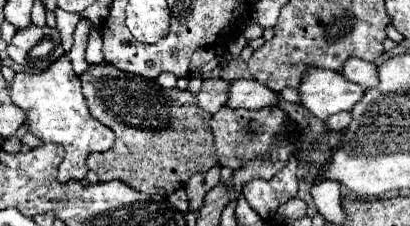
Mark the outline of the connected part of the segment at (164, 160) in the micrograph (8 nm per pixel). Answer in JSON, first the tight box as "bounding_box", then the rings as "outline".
{"bounding_box":[81,64,217,196],"outline":[[[111,64],[91,66],[81,76],[81,86],[93,118],[97,118],[99,122],[103,122],[107,128],[115,132],[115,144],[109,152],[101,152],[101,154],[95,152],[89,154],[87,158],[89,170],[93,170],[101,182],[121,180],[139,192],[169,196],[177,188],[185,188],[193,174],[207,172],[217,164],[213,132],[209,130],[211,116],[197,106],[195,94],[177,88],[165,90],[155,80],[145,80],[135,74],[125,74]]]}

